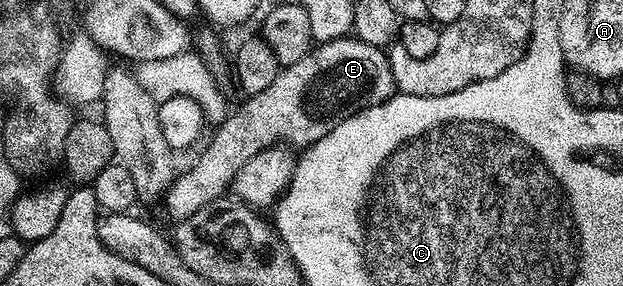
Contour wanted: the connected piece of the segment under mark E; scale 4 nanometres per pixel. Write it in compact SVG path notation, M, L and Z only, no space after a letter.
M358 38L318 43L299 62L284 65L267 90L244 99L236 111L230 111L226 120L212 129L213 137L201 157L169 188L170 214L180 222L195 210L221 200L230 191L243 162L255 158L263 149L278 147L282 142L294 149L308 149L347 118L390 100L394 94L393 70L384 47L368 45Z

